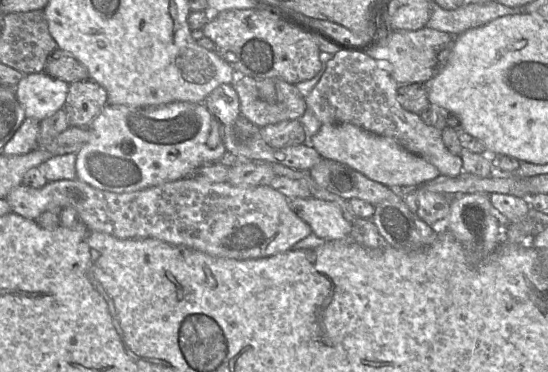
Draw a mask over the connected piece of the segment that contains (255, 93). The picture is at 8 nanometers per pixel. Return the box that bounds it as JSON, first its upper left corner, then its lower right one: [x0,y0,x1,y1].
[233,76,306,128]

